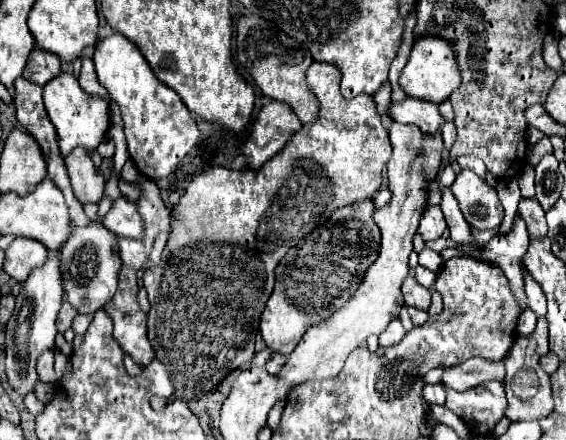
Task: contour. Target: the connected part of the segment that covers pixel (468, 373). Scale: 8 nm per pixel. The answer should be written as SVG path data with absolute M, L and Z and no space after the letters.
M471 357L461 365L445 369L443 385L455 391L467 391L467 389L473 389L475 385L481 385L483 381L493 381L493 379L505 379L503 361Z

